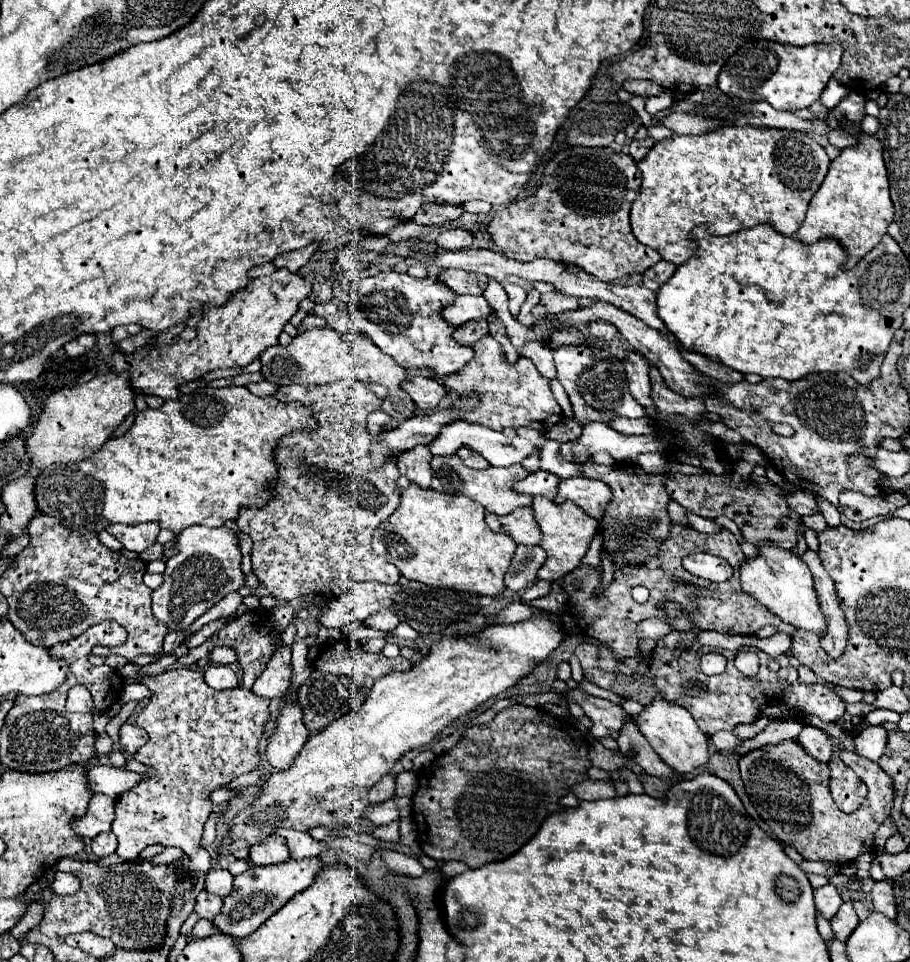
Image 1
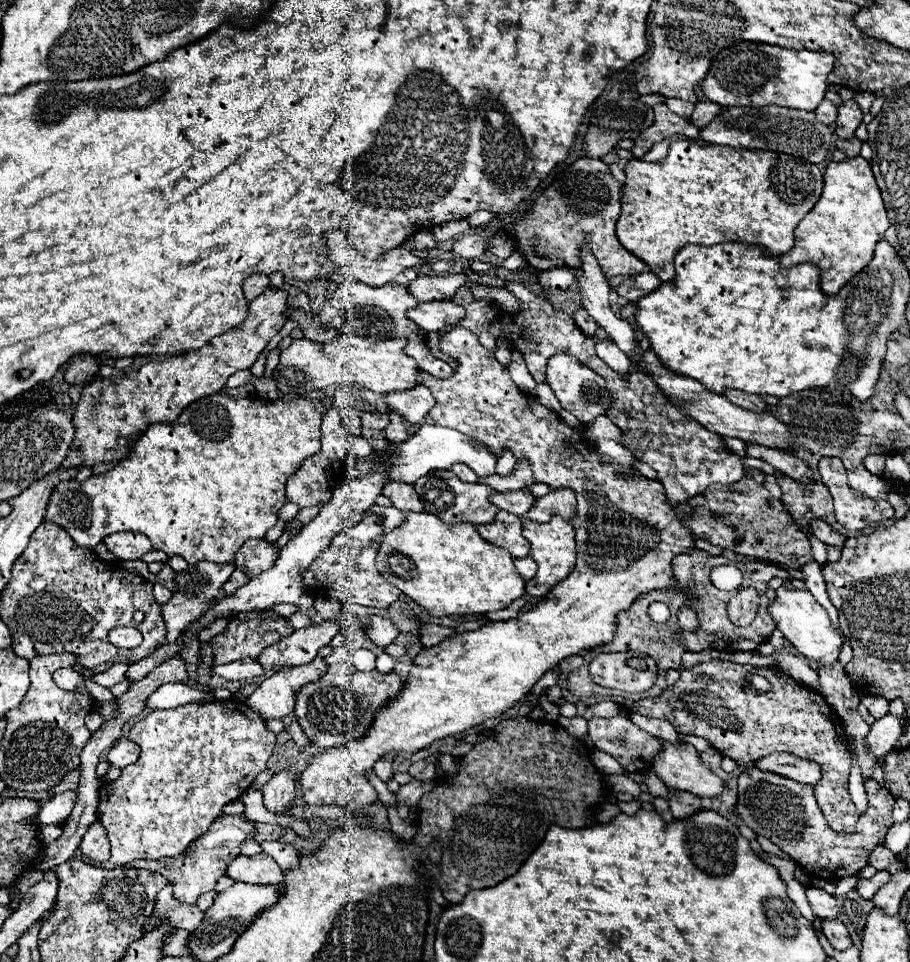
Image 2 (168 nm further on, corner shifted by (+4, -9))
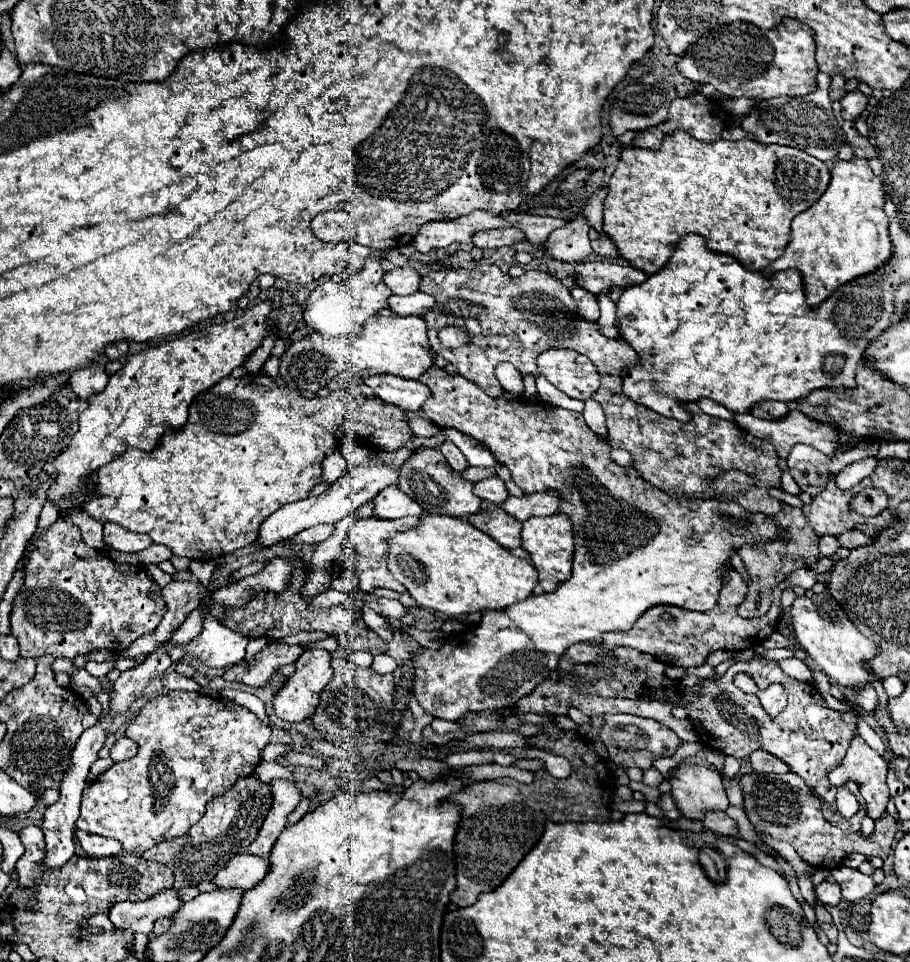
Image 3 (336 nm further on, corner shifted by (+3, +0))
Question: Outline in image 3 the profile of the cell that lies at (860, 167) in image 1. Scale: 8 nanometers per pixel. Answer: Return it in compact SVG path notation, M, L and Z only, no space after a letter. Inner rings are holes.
M866 158L838 160L826 194L792 220L792 240L784 254L766 266L766 272L796 268L802 272L806 302L818 306L838 286L872 272L890 258L888 216L884 214L886 192L882 180L874 176Z

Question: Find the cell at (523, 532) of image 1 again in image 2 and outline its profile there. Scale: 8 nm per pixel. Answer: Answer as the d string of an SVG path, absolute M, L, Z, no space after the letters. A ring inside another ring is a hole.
M499 511L493 523L477 525L477 531L485 541L507 549L513 555L513 559L529 555L529 543L521 535L521 529L521 519L505 511Z

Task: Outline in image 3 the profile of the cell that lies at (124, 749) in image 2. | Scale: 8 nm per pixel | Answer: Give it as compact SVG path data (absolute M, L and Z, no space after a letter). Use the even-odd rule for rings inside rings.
M120 736L114 746L110 748L110 756L114 762L122 762L122 760L130 760L134 754L138 752L138 744L134 740L130 740L128 736Z

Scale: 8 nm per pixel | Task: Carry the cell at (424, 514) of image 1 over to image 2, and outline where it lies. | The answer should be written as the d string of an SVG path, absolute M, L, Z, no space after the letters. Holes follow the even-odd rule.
M407 513L407 521L385 535L377 569L431 617L485 615L509 607L525 593L525 579L517 573L509 551L481 539L473 523L445 525L433 513Z

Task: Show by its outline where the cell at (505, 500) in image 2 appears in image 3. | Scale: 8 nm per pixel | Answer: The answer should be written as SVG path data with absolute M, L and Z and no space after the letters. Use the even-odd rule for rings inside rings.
M498 476L488 478L488 480L482 480L482 482L476 482L476 494L482 500L494 502L494 504L502 504L510 496L506 484Z

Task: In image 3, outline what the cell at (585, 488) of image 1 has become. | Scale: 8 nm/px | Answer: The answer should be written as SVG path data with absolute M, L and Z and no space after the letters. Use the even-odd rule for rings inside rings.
M546 490L546 492L534 492L526 494L522 498L510 496L504 504L500 504L506 512L510 512L518 520L528 520L534 516L552 516L558 512L562 504L562 496L556 490Z

